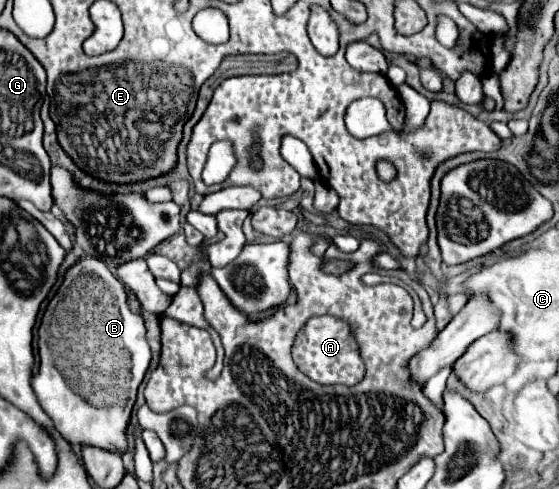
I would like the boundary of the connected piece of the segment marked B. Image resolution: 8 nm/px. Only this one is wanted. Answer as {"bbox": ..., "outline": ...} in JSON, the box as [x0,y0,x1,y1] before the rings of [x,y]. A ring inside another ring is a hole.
{"bbox":[32,257,150,453],"outline":[[[82,257],[78,259],[64,275],[64,281],[60,285],[60,289],[56,291],[56,295],[52,297],[52,301],[48,303],[46,311],[44,311],[44,317],[42,317],[42,323],[38,327],[38,355],[40,355],[40,369],[38,373],[32,375],[32,389],[36,393],[36,399],[40,403],[40,407],[44,409],[44,413],[52,419],[54,423],[54,429],[66,437],[70,443],[92,443],[96,447],[102,447],[102,449],[118,449],[120,453],[126,451],[126,437],[124,437],[124,431],[126,431],[126,425],[128,425],[128,419],[130,419],[130,411],[132,411],[132,405],[136,401],[136,391],[138,391],[138,385],[142,383],[144,379],[144,373],[148,371],[150,367],[150,347],[146,343],[146,327],[144,327],[144,321],[142,317],[134,315],[132,311],[128,311],[128,303],[126,303],[126,291],[124,291],[124,285],[118,281],[118,277],[108,269],[106,263],[102,263],[100,259],[96,257]]]}

